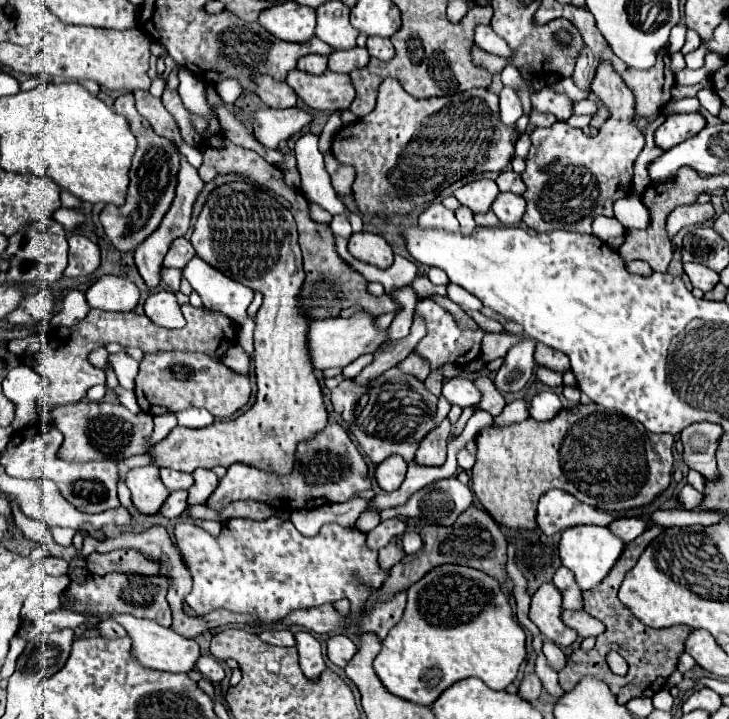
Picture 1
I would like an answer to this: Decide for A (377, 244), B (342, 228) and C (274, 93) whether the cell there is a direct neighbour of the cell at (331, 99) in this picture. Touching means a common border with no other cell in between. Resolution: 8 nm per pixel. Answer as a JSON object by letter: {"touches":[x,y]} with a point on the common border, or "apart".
{"A":"apart","B":"apart","C":{"touches":[291,88]}}

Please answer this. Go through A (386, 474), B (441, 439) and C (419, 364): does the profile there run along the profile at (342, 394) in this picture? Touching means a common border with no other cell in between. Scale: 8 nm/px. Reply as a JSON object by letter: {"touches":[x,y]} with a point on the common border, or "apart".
{"A":{"touches":[393,454]},"B":{"touches":[421,440]},"C":{"touches":[410,374]}}

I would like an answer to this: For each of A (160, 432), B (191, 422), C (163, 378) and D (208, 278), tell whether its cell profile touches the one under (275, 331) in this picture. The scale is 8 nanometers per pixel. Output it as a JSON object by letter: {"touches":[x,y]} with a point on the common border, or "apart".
{"A":{"touches":[165,437]},"B":{"touches":[195,428]},"C":{"touches":[222,419]},"D":{"touches":[225,274]}}

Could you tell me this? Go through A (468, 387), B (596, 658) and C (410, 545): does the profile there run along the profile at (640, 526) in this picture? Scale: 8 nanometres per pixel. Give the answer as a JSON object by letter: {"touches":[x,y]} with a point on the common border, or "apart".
{"A":"apart","B":{"touches":[639,535]},"C":"apart"}

